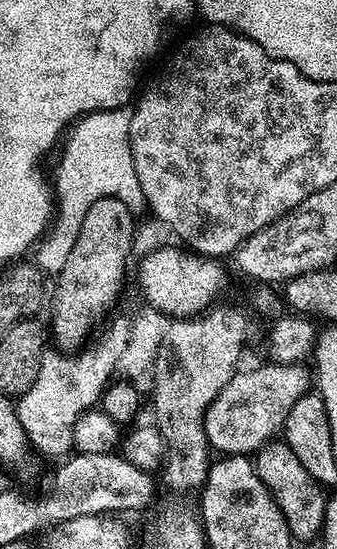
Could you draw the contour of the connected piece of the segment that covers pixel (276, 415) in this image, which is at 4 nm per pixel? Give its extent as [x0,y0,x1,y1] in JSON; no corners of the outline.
[203,362,311,455]

